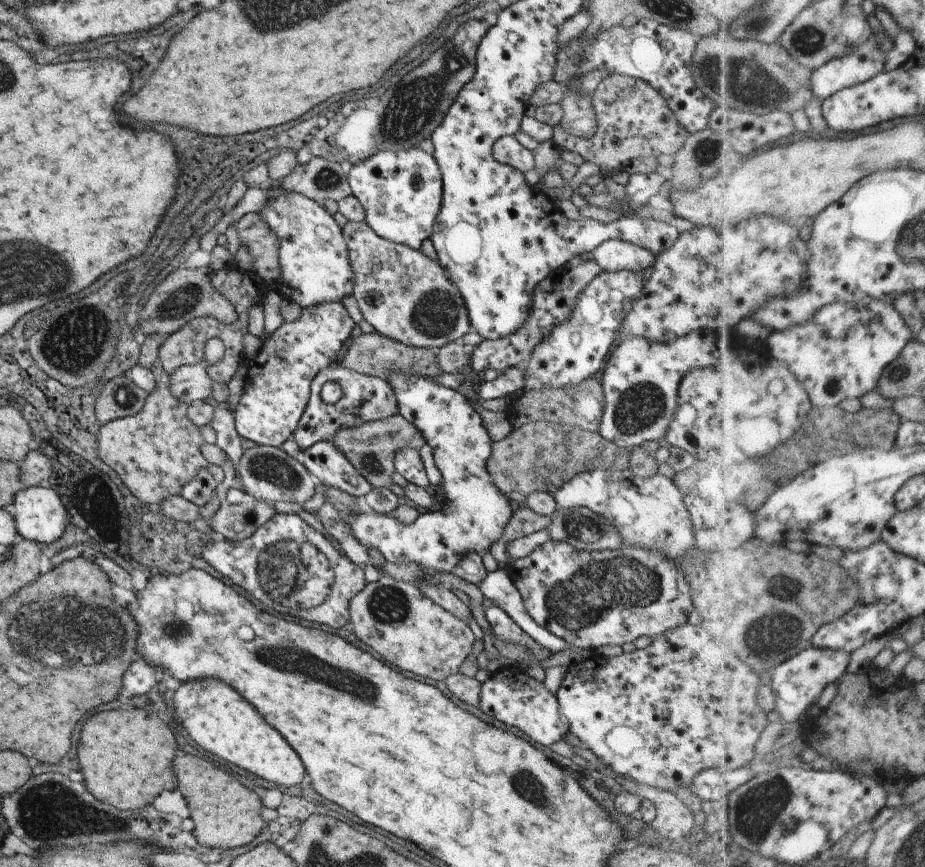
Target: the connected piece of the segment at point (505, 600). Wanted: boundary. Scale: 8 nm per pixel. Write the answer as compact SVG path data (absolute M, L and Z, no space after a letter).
M505 569L493 573L487 572L484 580L478 586L485 598L489 598L494 605L498 605L504 610L528 636L542 646L549 648L553 653L570 647L565 640L558 638L551 631L534 622L524 606L521 594L513 585L510 575Z

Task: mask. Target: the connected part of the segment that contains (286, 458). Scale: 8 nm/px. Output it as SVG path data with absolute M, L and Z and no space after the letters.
M257 445L251 449L244 449L238 466L241 478L240 488L248 498L265 500L266 503L292 502L304 504L314 496L319 482L307 468L297 459L290 457L282 447L274 448L268 445Z

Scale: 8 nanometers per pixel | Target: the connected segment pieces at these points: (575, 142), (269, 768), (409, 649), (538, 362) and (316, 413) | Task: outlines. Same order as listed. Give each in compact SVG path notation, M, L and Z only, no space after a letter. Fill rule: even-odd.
M618 73L604 76L592 97L597 124L593 136L558 138L554 128L552 142L558 142L558 147L576 152L599 168L607 168L609 174L626 167L634 158L674 155L690 135L675 119L667 100L651 84L637 77Z
M194 679L175 685L174 708L184 728L210 754L278 786L296 786L306 776L302 760L237 690L220 679Z
M381 575L374 582L366 583L365 587L351 598L349 611L356 636L374 652L384 656L388 664L414 676L422 676L428 680L446 680L451 674L458 673L458 668L472 652L475 636L470 625L444 607L438 606L412 583Z
M602 270L580 293L573 313L540 343L526 362L526 389L540 387L572 387L594 374L602 373L610 346L618 334L624 315L643 292L648 274L634 271L608 272Z
M331 364L328 368L320 370L311 382L311 395L293 432L293 439L300 450L305 451L317 442L332 441L333 436L342 428L358 427L368 421L384 420L398 412L397 398L388 381L348 370L343 365ZM329 380L339 380L340 386L344 388L344 396L334 404L325 403L321 397L321 390Z

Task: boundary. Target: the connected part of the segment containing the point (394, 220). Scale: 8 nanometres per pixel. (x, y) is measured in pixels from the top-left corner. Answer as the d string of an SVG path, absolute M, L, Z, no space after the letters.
M419 147L403 151L381 149L374 156L347 166L347 177L352 196L358 199L365 210L364 222L368 223L379 237L420 251L422 242L431 238L434 223L442 206L442 175L434 155L426 153Z

